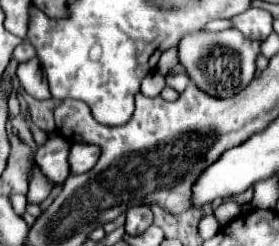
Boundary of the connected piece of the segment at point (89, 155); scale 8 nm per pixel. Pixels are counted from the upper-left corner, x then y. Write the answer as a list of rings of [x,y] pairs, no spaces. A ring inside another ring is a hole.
[[[73,144],[69,154],[71,174],[83,174],[89,172],[95,166],[95,160],[99,160],[99,146],[91,144]]]

